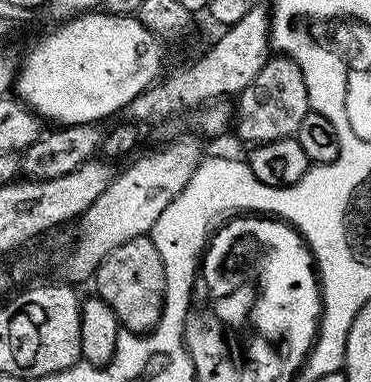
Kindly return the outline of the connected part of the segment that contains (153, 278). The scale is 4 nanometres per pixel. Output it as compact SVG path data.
M149 235L137 236L122 246L116 246L112 254L108 254L100 262L98 271L92 277L95 284L96 295L104 302L112 306L117 312L121 327L126 330L150 330L153 329L159 315L159 309L150 304L134 305L130 300L121 300L122 295L130 296L134 288L158 288L165 289L166 275L164 274L164 258L160 258L160 250L156 250L153 239Z

